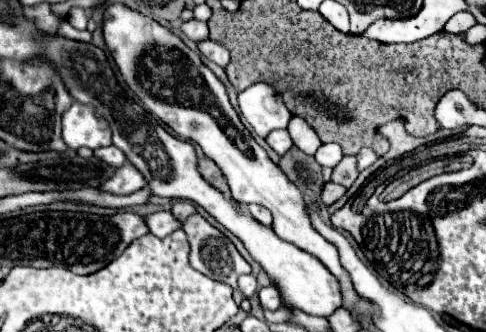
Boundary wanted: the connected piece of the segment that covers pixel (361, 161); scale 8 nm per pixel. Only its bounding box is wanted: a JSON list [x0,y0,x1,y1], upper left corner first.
[356,149,378,171]

